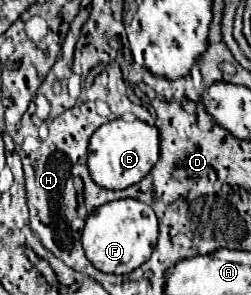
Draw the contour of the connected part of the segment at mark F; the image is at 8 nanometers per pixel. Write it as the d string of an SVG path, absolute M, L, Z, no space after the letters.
M135 198L113 200L93 210L83 228L83 248L89 262L109 274L129 274L149 260L157 246L157 216L151 206Z

